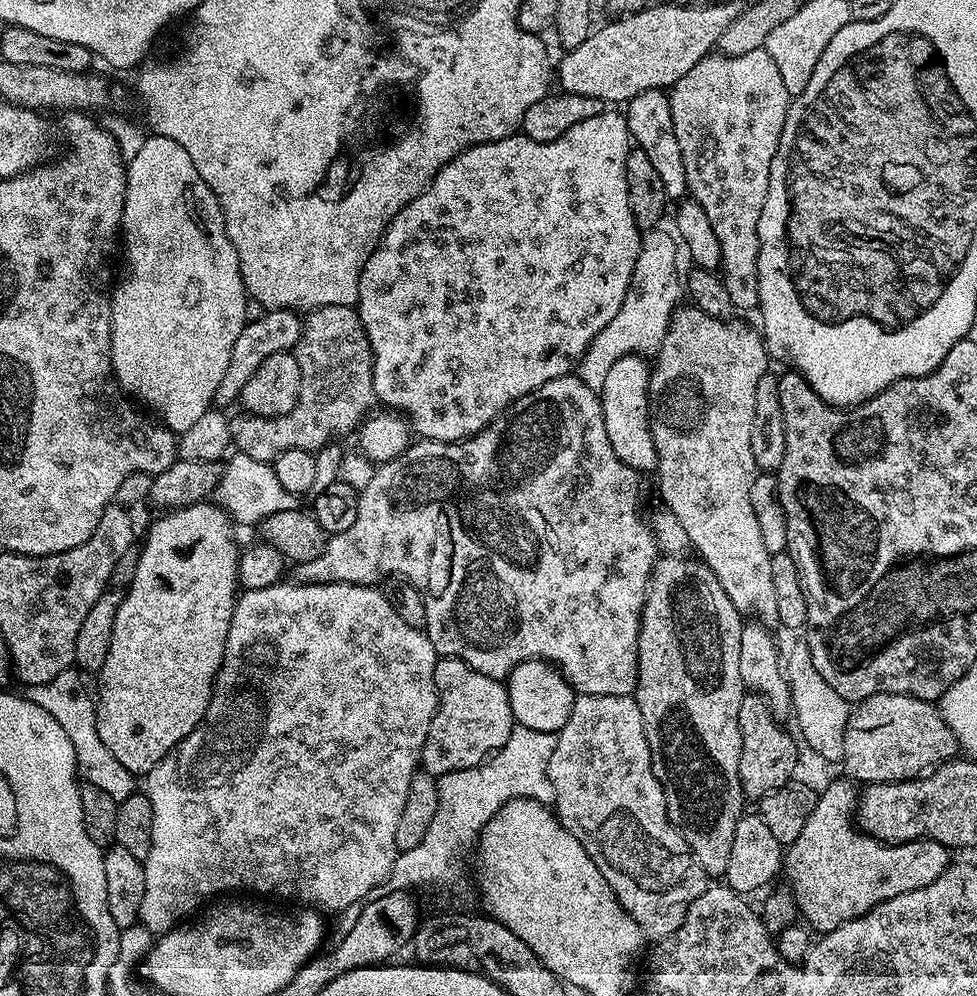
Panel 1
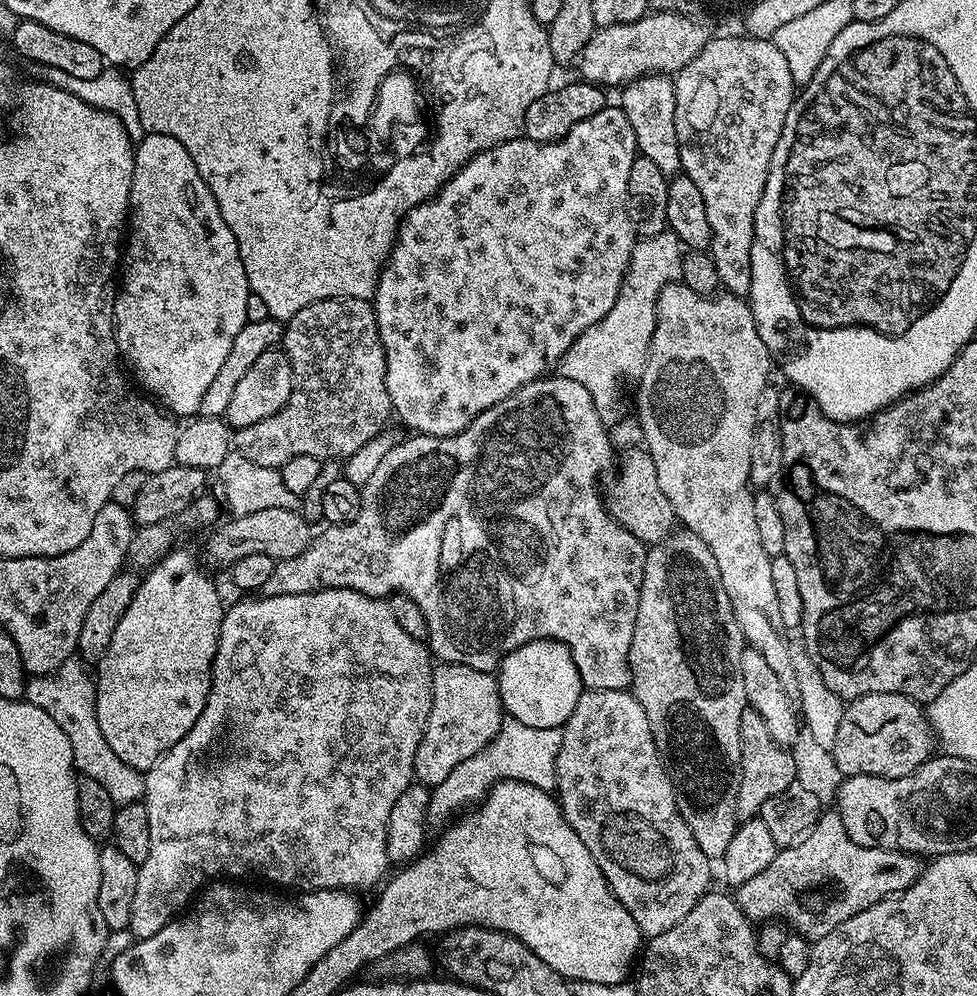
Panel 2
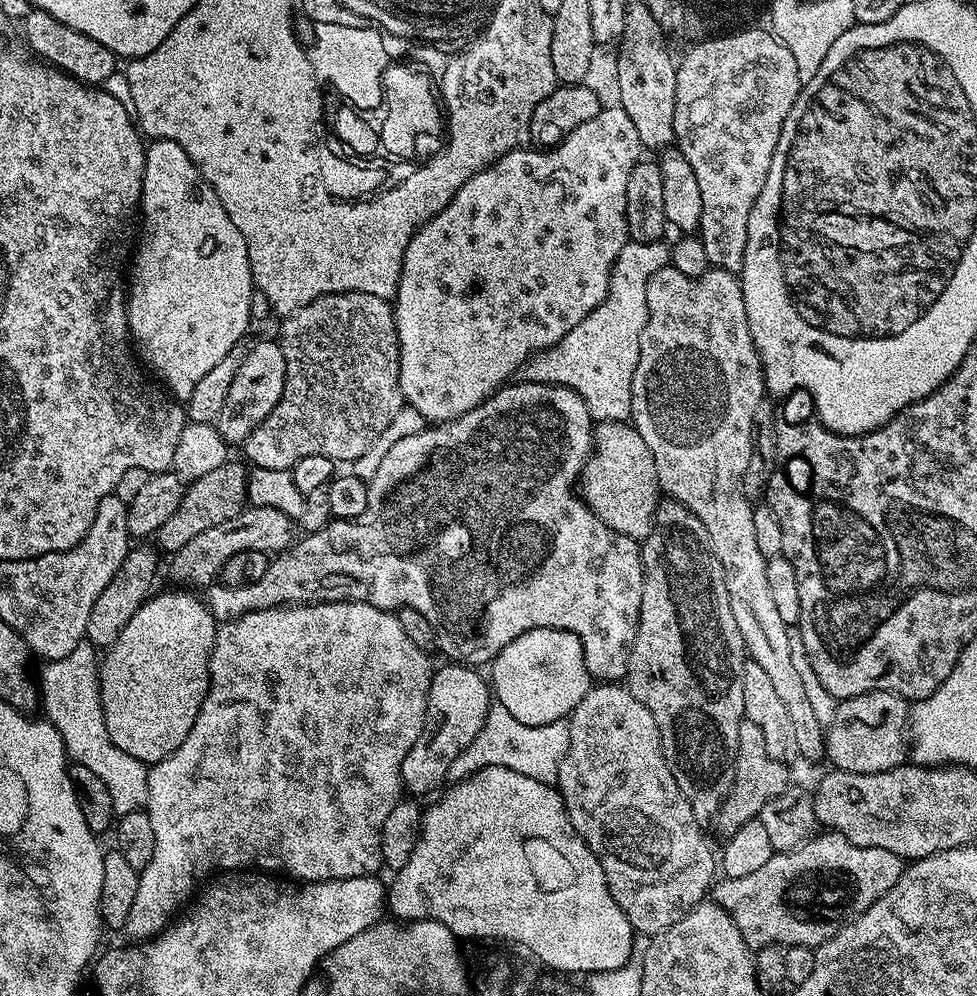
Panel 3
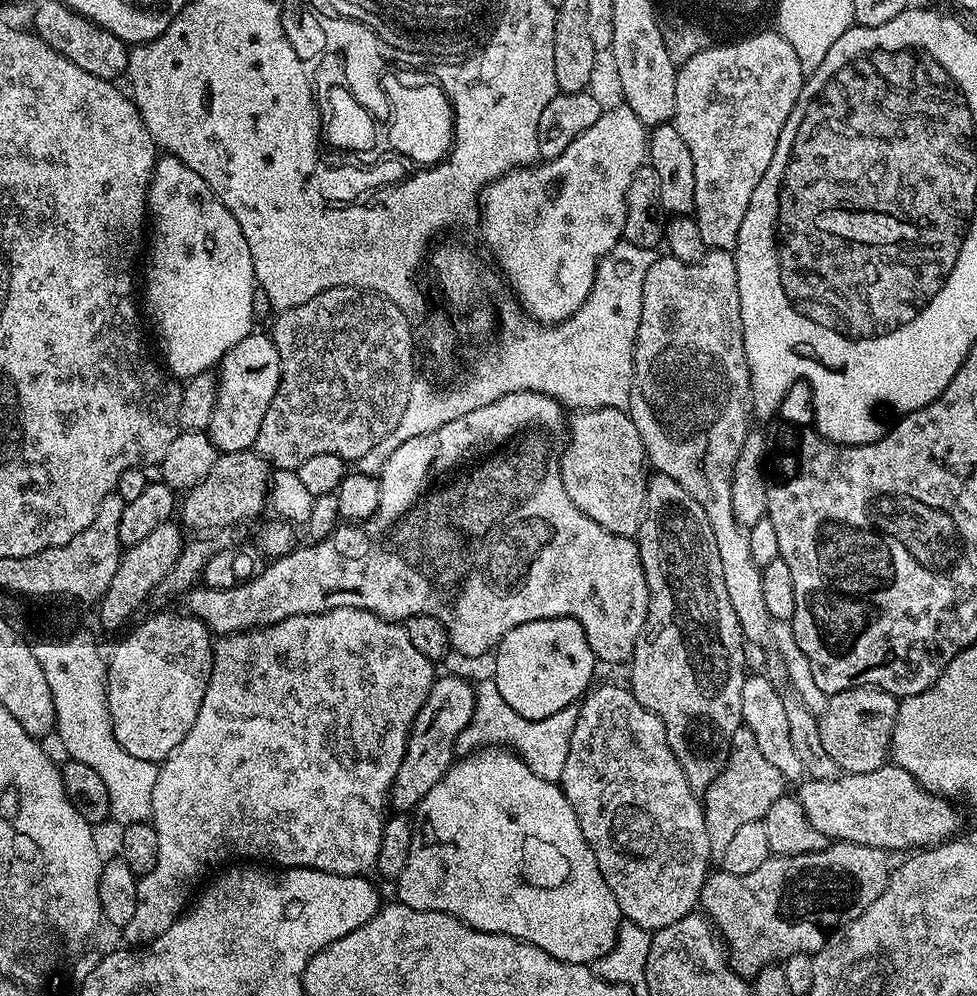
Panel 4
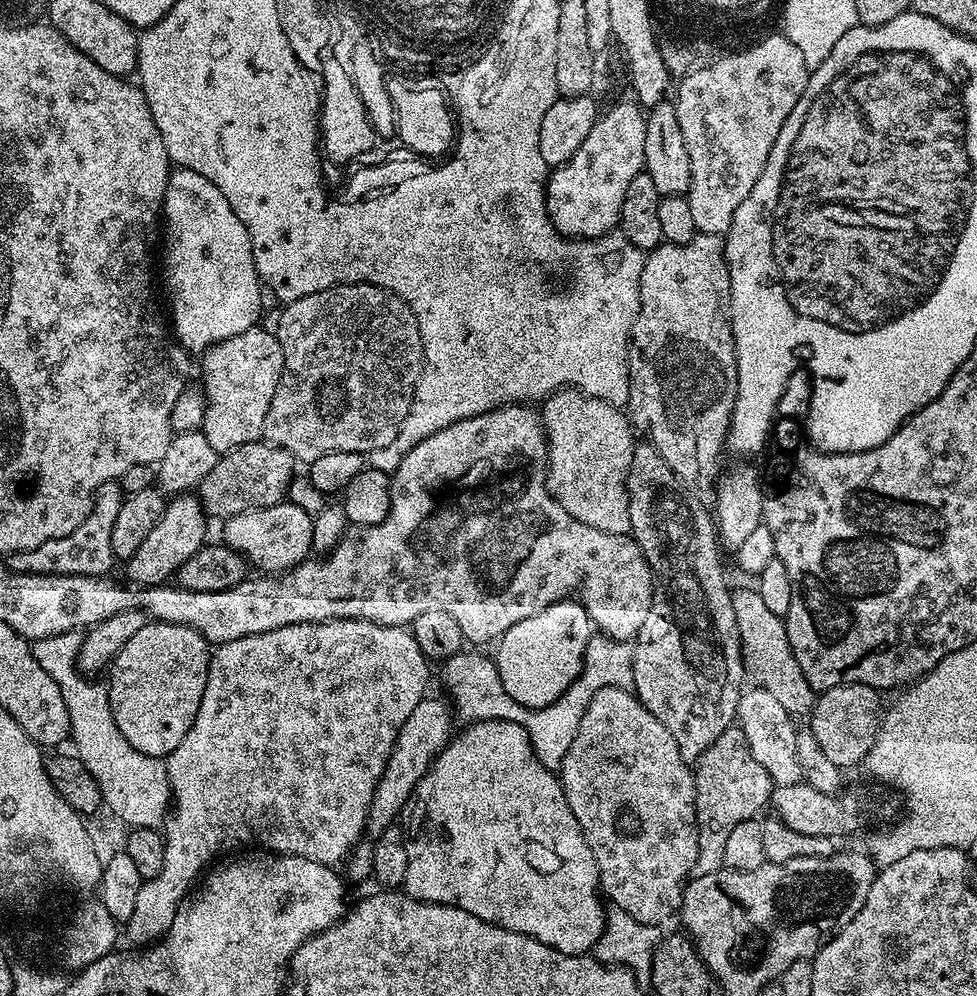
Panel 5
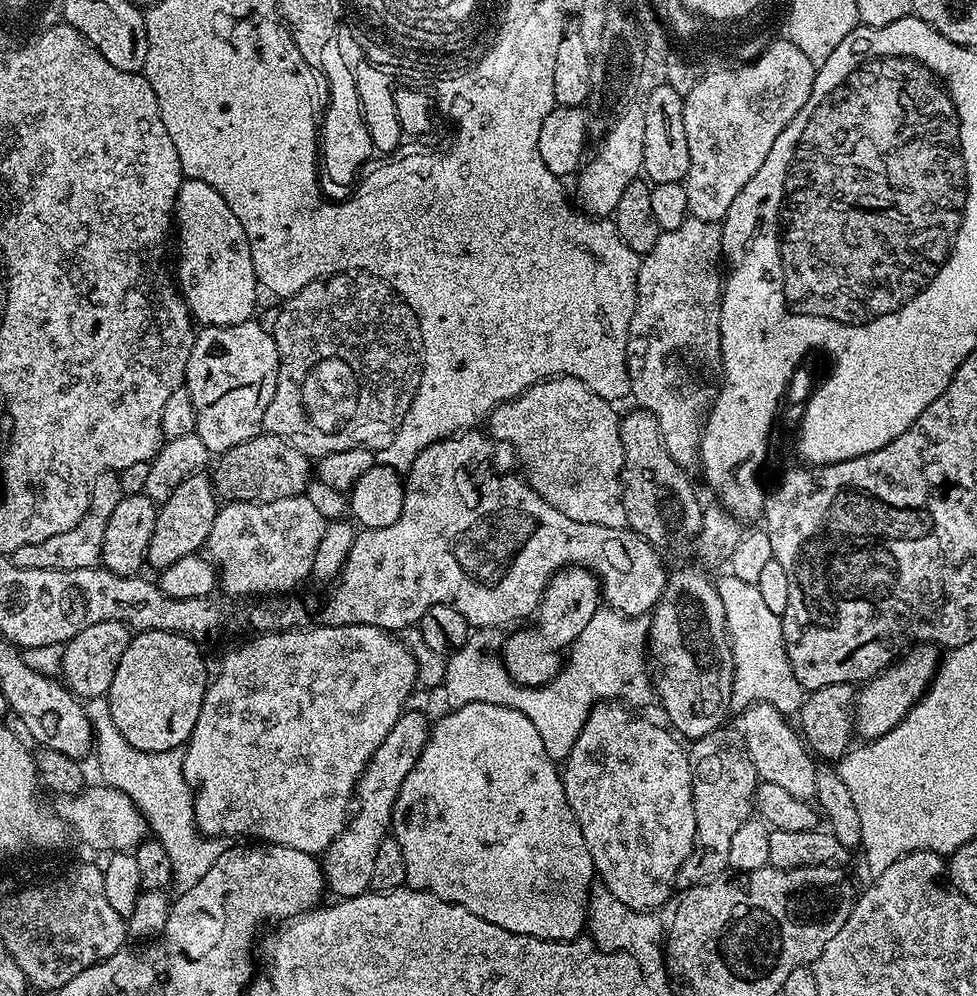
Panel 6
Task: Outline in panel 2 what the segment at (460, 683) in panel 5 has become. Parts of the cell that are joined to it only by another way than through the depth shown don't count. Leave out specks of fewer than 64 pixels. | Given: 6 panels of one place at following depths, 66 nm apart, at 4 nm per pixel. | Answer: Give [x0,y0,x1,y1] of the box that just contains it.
[429,719,562,817]

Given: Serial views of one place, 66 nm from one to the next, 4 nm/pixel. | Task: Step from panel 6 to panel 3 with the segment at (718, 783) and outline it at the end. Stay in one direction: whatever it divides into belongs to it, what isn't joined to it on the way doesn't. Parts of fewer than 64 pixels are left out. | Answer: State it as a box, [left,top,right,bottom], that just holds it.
[714,719,790,837]

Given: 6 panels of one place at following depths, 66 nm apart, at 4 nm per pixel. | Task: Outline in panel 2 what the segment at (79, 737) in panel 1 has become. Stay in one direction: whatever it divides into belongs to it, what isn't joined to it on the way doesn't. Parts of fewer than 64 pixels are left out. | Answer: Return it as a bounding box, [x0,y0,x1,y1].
[26,658,143,806]

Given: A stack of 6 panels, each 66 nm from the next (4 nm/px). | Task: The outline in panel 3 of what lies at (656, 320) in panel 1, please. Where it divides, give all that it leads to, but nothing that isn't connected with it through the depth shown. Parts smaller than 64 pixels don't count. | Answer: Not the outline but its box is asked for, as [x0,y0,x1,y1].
[522,239,669,421]

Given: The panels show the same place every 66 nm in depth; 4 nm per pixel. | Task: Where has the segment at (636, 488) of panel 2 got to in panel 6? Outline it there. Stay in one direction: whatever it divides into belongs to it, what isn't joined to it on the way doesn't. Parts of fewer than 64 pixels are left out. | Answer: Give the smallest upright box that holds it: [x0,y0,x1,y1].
[486,376,628,528]

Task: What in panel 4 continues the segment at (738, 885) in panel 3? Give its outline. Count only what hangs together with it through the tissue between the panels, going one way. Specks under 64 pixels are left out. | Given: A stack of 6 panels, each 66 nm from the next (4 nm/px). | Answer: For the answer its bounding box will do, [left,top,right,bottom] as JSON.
[698,842,890,978]

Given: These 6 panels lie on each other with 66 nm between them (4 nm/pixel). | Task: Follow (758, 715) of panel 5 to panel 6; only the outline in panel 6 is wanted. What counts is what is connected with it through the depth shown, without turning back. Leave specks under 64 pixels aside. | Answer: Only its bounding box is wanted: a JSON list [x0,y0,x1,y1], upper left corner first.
[738,703,818,801]

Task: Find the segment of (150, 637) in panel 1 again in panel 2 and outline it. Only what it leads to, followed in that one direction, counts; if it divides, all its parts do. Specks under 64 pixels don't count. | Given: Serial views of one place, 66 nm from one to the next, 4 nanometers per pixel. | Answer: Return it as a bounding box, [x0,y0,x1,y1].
[94,546,226,774]

